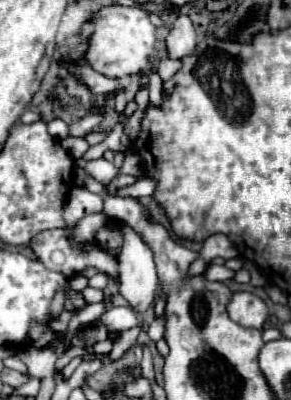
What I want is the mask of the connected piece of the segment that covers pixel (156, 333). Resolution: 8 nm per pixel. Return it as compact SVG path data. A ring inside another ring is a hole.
M159 316L159 318L155 318L153 322L151 322L151 326L149 326L149 338L153 340L153 342L157 342L157 340L161 340L163 338L163 334L165 334L165 316Z

